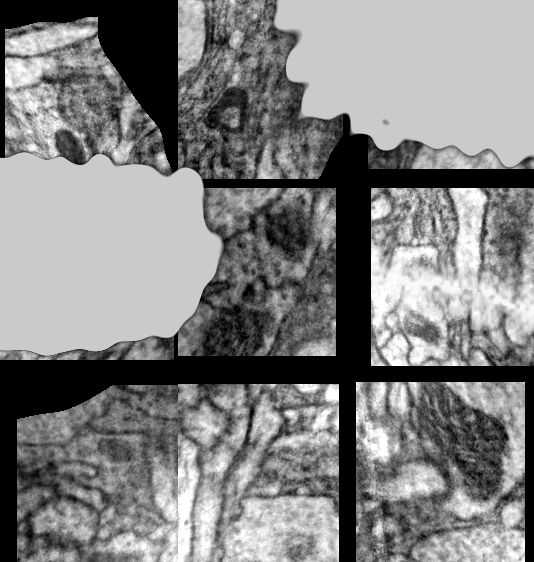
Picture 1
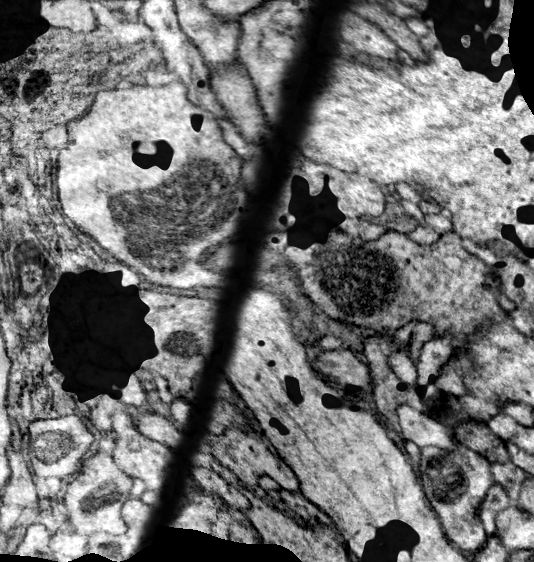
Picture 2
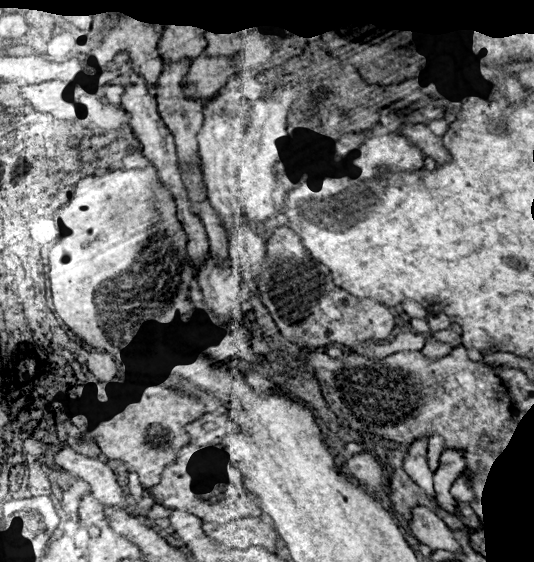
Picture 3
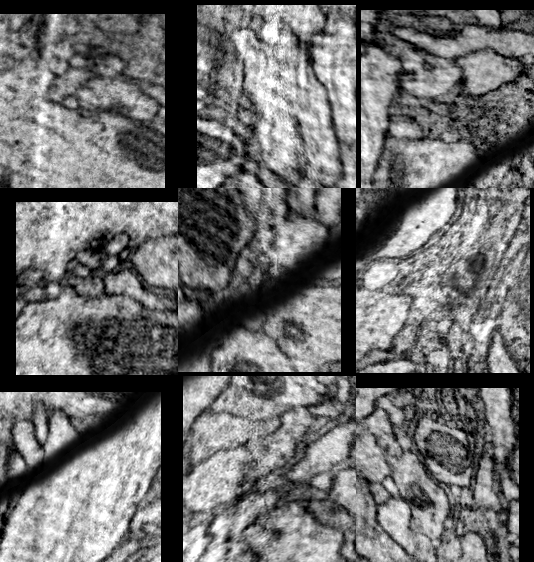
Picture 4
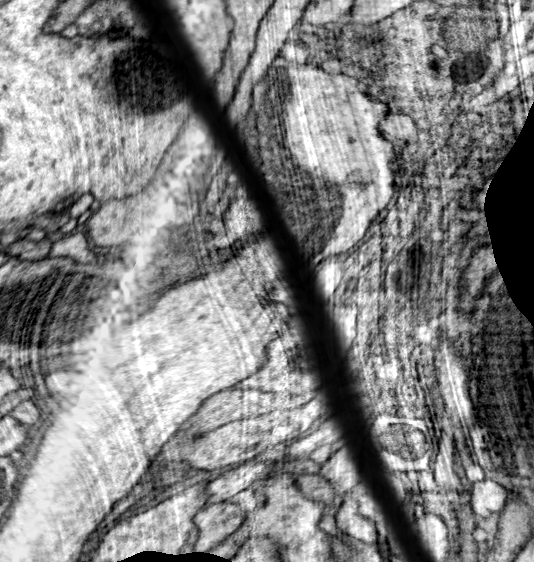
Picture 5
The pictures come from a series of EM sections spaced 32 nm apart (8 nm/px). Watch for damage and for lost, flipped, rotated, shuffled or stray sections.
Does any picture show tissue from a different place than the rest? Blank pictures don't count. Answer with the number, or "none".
none

